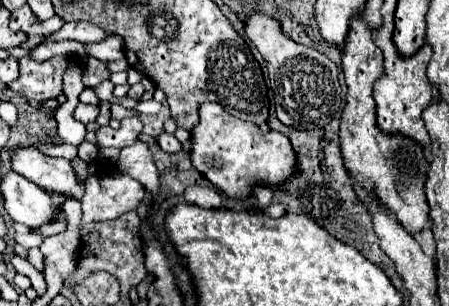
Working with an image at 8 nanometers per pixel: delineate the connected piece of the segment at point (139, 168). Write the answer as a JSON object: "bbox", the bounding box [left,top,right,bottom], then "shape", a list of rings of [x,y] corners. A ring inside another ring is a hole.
{"bbox":[117,139,159,197],"shape":[[[137,139],[133,145],[121,149],[117,169],[121,173],[127,173],[127,175],[135,177],[153,197],[159,193],[157,167],[155,167],[155,161],[153,161],[153,155],[151,155],[149,147],[143,141]]]}

